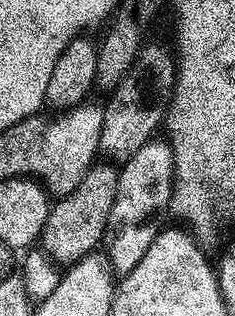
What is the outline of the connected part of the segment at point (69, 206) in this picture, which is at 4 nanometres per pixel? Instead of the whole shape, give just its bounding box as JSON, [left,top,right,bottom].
[41,160,119,268]

